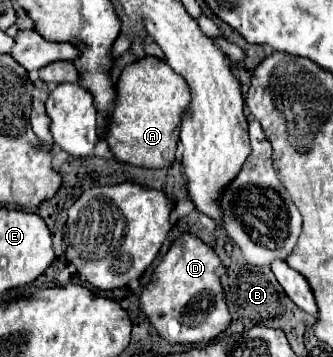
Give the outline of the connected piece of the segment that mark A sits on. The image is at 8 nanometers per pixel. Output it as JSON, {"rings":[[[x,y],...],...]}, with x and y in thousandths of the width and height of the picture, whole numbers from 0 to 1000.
{"rings":[[[438,157],[366,196],[348,252],[354,286],[324,359],[324,409],[342,443],[426,471],[492,471],[517,459],[535,409],[541,336],[553,314],[565,314],[565,230],[492,168]]]}

